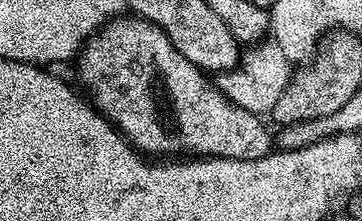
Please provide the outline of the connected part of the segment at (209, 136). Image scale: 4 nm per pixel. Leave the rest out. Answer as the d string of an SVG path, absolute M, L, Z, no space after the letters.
M118 17L110 19L104 27L93 32L88 39L85 40L85 46L81 48L75 59L75 75L81 78L81 83L85 86L84 94L87 96L88 102L92 103L129 142L130 147L136 149L142 156L153 157L149 155L167 155L163 157L173 157L176 151L182 151L185 157L216 157L218 159L258 159L264 155L270 154L275 147L275 139L265 128L265 119L260 114L253 114L245 108L233 103L221 92L216 82L201 68L195 66L191 61L187 61L187 57L183 57L183 53L179 53L179 49L175 49L175 45L171 45L171 41L167 37L167 33L163 33L163 29L159 29L153 23L148 23L146 19L140 17Z

